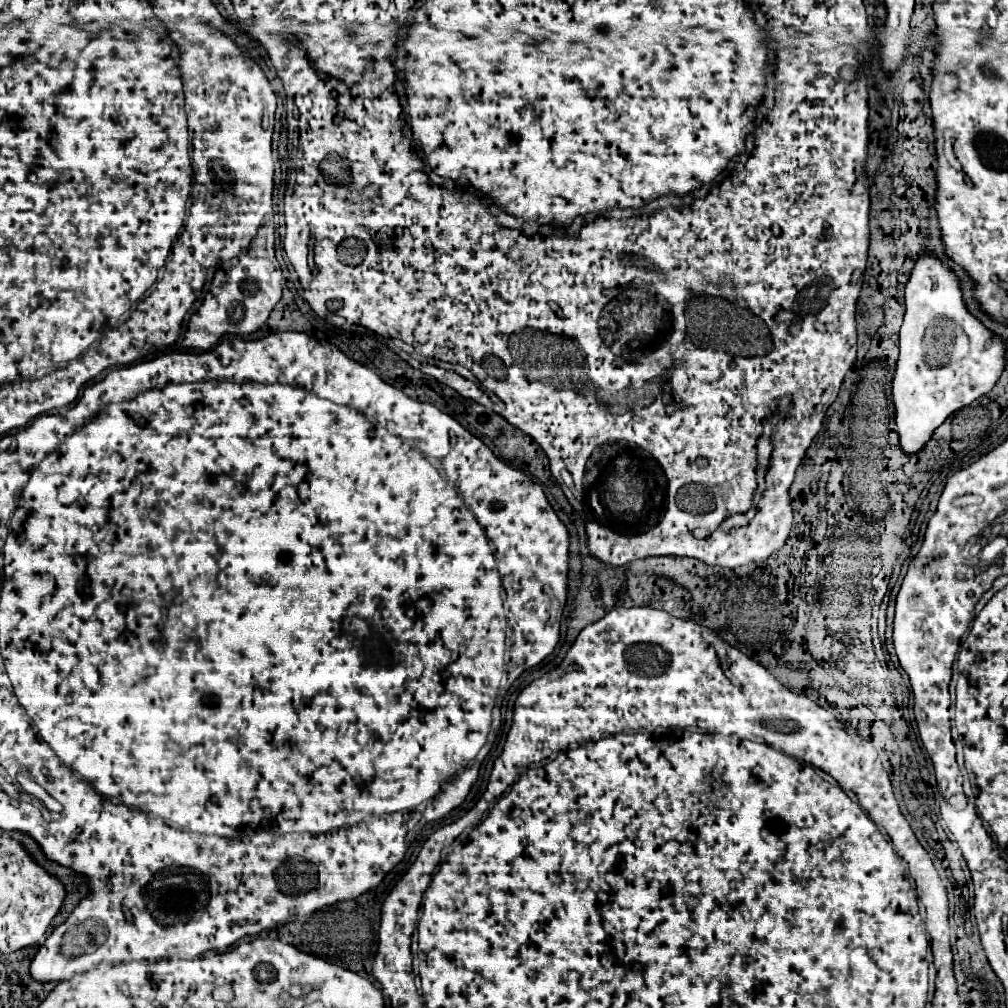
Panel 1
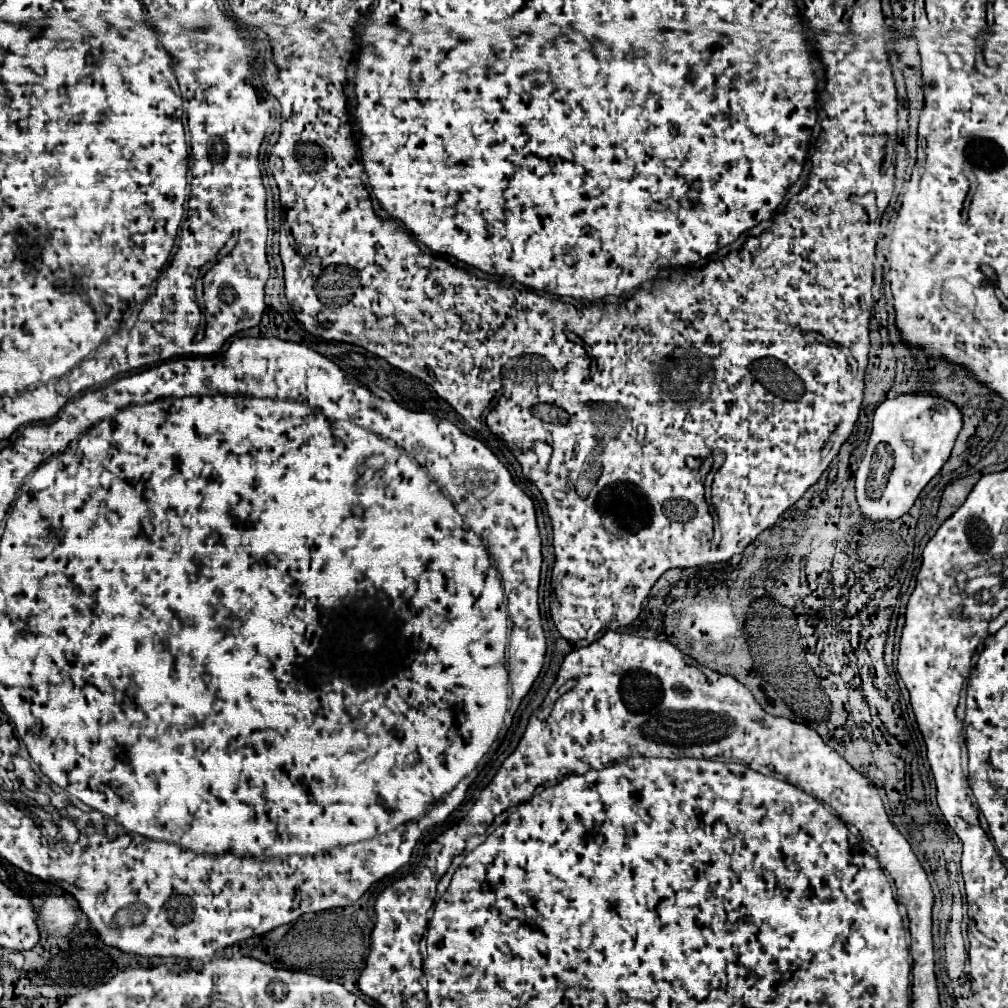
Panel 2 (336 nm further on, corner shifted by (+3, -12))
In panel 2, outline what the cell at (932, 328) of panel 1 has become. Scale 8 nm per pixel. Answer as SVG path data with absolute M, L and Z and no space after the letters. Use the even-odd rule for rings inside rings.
M902 394L884 400L874 412L868 448L854 474L862 516L870 522L902 518L914 506L924 486L946 464L960 428L962 412L940 396Z

